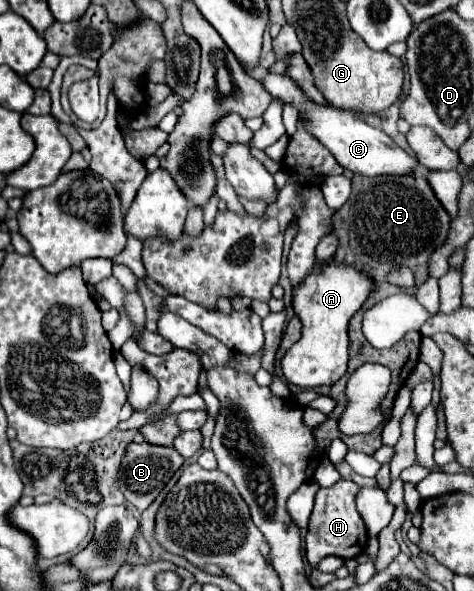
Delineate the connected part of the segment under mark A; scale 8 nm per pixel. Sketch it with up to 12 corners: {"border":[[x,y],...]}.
{"border":[[315,263],[293,289],[303,337],[281,359],[299,387],[347,371],[347,323],[367,273]]}

